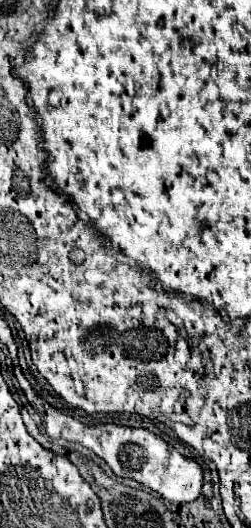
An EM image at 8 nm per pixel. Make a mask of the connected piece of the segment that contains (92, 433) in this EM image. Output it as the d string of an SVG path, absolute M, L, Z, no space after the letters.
M45 404L43 412L43 426L51 438L63 438L69 442L77 442L89 450L93 450L99 458L107 462L107 466L115 472L115 476L127 476L137 480L139 484L159 492L169 502L193 502L201 494L203 486L203 470L195 460L173 452L165 440L155 436L143 428L127 428L117 424L99 424L99 426L85 426L83 422L65 416L63 412L55 410L53 406Z

